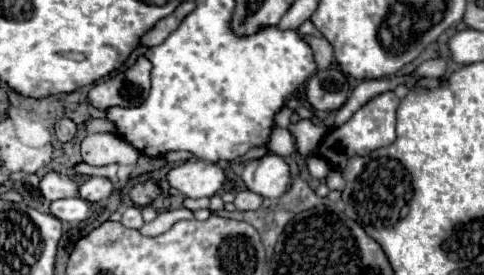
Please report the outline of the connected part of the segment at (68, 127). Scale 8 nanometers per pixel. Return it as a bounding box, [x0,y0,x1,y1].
[55,118,75,142]

